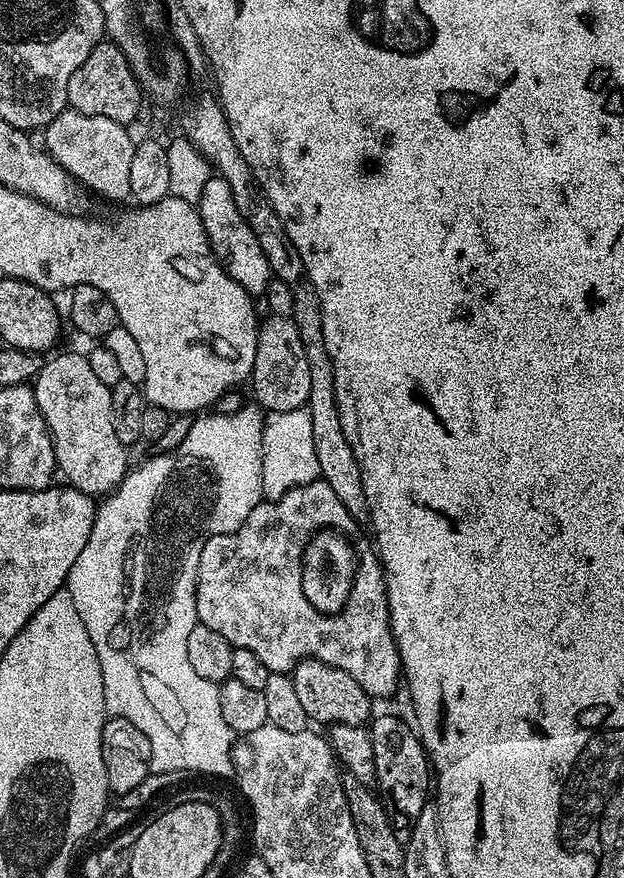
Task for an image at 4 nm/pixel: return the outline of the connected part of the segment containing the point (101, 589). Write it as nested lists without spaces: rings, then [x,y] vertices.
[[[259,407],[244,408],[241,412],[220,412],[217,416],[200,414],[190,426],[190,434],[182,438],[180,445],[173,452],[153,455],[153,460],[131,469],[116,491],[99,501],[94,526],[90,530],[90,538],[86,538],[86,546],[82,546],[82,554],[78,554],[74,566],[70,566],[70,574],[66,590],[70,598],[74,598],[74,607],[86,625],[86,634],[90,634],[90,642],[94,642],[94,650],[98,650],[98,666],[102,666],[102,690],[107,715],[112,718],[128,720],[148,739],[148,766],[156,772],[205,772],[208,776],[228,776],[232,772],[232,740],[234,734],[230,726],[226,726],[226,718],[222,718],[222,702],[220,689],[206,678],[201,678],[190,666],[190,658],[186,658],[186,641],[190,639],[190,630],[196,625],[196,579],[198,578],[198,562],[202,554],[202,546],[208,541],[210,534],[223,534],[238,530],[246,518],[250,518],[250,510],[262,503],[262,456],[263,426],[265,413]]]

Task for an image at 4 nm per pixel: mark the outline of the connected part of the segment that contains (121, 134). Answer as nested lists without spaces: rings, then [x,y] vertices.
[[[66,110],[43,129],[42,136],[48,155],[53,156],[75,180],[79,180],[89,193],[97,192],[108,200],[127,201],[131,197],[130,162],[136,145],[130,142],[125,125],[110,122],[110,118]]]

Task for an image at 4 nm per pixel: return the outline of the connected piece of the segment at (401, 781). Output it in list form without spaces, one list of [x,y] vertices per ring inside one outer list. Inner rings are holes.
[[[377,715],[371,721],[370,731],[374,742],[374,770],[376,771],[375,791],[390,818],[394,834],[402,842],[410,838],[418,814],[422,814],[425,804],[430,800],[430,765],[424,745],[414,731],[413,725],[396,716]]]

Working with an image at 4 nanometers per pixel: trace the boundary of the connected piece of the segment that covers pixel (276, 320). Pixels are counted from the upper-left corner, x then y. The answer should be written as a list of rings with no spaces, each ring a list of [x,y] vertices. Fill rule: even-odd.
[[[291,316],[267,317],[268,321],[259,325],[256,337],[258,346],[254,354],[254,366],[250,377],[255,403],[265,413],[298,410],[305,407],[310,398],[310,366],[306,363],[306,350],[294,326]]]

